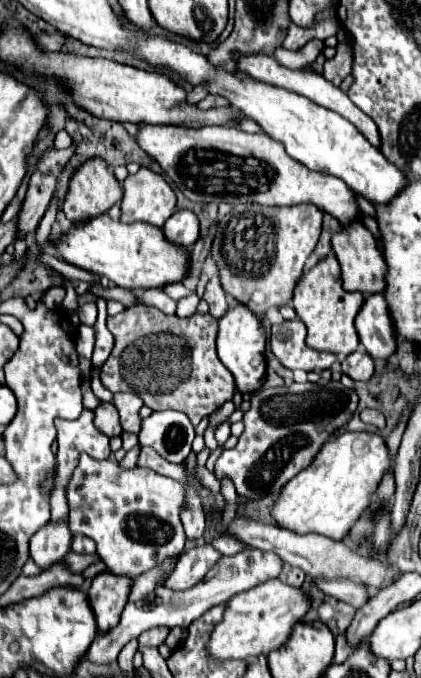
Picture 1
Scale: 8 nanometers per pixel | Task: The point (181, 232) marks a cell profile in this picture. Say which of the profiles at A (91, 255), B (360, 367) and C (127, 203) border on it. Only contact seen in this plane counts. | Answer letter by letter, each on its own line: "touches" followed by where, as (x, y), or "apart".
A: touches (171, 242)
B: apart
C: touches (168, 218)

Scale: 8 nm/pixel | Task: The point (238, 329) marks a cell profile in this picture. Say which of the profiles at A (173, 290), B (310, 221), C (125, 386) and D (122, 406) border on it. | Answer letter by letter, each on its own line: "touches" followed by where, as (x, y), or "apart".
A: apart
B: touches (250, 310)
C: touches (220, 359)
D: apart

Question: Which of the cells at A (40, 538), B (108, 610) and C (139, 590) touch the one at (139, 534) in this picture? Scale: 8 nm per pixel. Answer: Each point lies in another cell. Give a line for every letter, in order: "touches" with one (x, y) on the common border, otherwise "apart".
A: touches (70, 527)
B: touches (119, 574)
C: touches (155, 566)

